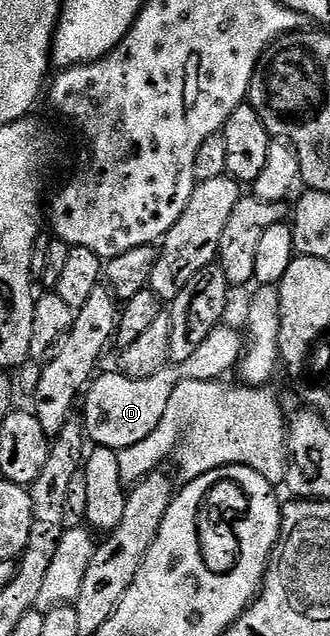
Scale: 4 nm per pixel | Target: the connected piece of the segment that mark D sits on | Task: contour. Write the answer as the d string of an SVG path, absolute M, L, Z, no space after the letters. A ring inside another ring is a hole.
M220 324L215 330L207 336L207 340L199 346L195 353L187 358L186 362L177 365L169 365L163 370L159 370L154 377L145 378L143 380L129 379L118 371L113 370L107 374L100 373L86 389L83 401L85 406L83 414L81 414L82 423L85 426L86 437L98 447L110 448L113 451L121 451L124 448L130 448L137 445L145 437L152 434L159 422L166 413L167 403L170 402L170 396L174 393L174 387L181 384L182 380L187 381L209 381L220 379L221 376L229 370L236 369L243 355L245 340L240 334L227 327L227 324Z

